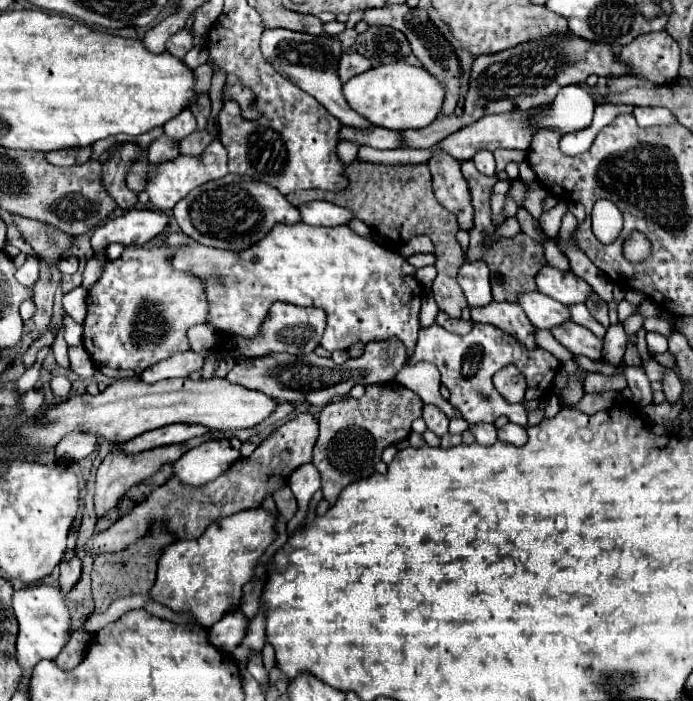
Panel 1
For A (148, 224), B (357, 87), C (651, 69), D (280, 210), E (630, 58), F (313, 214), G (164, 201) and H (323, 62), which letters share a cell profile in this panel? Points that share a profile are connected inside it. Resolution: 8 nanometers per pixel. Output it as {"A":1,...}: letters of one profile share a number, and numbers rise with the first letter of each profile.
{"A":1,"B":2,"C":3,"D":4,"E":3,"F":5,"G":6,"H":7}

